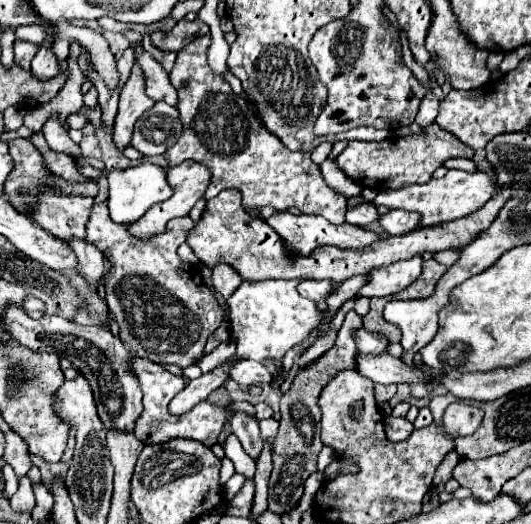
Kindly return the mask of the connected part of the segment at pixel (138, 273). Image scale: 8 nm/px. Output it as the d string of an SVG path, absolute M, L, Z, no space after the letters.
M106 202L94 204L88 226L86 226L86 240L94 244L112 264L104 280L104 290L106 290L106 302L110 306L110 312L120 328L122 342L128 346L128 350L134 356L150 358L156 364L176 364L180 368L196 364L196 360L202 356L208 336L222 324L222 308L212 296L212 292L206 288L200 268L194 264L182 262L176 254L176 248L186 240L192 228L194 228L194 222L190 216L174 218L168 222L166 232L144 242L130 236L128 226L122 226L110 220Z

